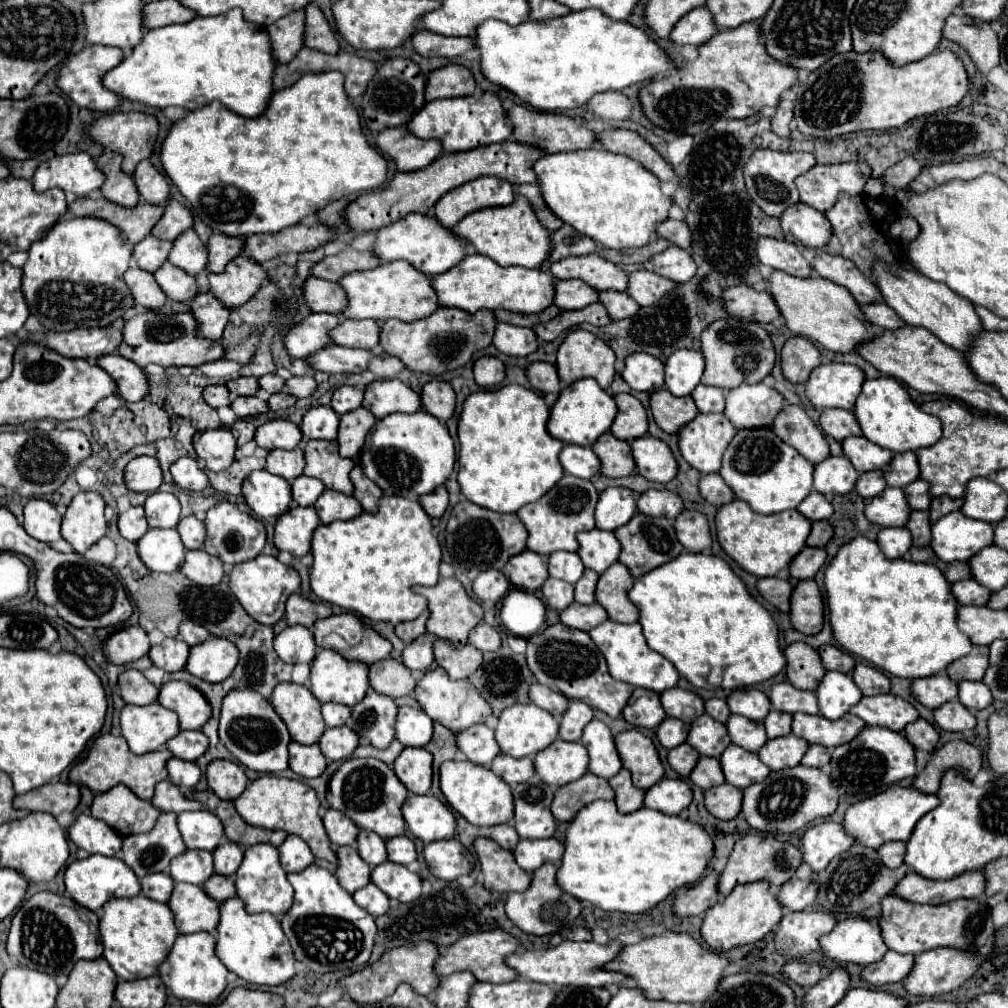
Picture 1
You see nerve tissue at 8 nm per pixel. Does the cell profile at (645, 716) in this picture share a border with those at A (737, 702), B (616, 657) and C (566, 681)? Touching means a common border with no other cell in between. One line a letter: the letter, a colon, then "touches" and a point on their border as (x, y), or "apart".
A: apart
B: touches (648, 689)
C: touches (627, 701)

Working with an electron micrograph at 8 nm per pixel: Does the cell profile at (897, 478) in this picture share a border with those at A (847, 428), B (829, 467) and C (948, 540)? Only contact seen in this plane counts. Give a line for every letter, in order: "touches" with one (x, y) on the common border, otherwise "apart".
A: apart
B: apart
C: apart

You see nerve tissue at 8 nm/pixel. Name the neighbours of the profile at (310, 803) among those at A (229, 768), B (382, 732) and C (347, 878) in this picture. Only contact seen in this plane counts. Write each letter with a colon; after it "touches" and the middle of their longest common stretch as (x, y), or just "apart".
A: touches (242, 793)
B: apart
C: touches (336, 855)

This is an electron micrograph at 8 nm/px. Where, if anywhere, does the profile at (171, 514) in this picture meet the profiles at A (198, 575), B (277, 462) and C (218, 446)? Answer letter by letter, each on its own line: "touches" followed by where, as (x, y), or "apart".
A: apart
B: apart
C: apart

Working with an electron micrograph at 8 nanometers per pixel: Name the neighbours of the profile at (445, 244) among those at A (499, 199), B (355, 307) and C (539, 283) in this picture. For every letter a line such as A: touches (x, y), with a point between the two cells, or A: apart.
A: touches (439, 222)
B: touches (410, 264)
C: touches (450, 267)

